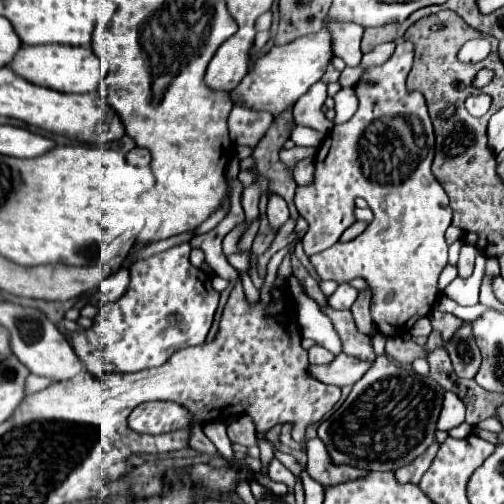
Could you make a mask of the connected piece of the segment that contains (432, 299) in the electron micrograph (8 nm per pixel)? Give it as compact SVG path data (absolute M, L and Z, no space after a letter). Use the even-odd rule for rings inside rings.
M403 41L397 45L389 61L363 71L361 79L355 85L355 93L359 99L359 107L355 115L349 121L333 127L333 131L325 137L323 145L317 149L313 181L309 185L297 185L295 189L295 207L299 215L309 223L305 235L301 237L301 243L303 243L303 251L311 257L315 271L319 273L321 279L333 279L339 285L349 283L355 277L365 279L373 293L371 317L377 329L389 337L407 333L419 317L425 317L435 307L439 297L437 279L447 265L445 229L451 225L449 197L431 173L431 163L435 153L435 133L427 113L425 97L417 91L407 91L405 87L411 65L413 65L413 45L411 41ZM357 197L363 197L367 201L375 219L367 225L363 235L359 235L349 243L339 243L341 233L347 227L351 227L355 221L353 201Z

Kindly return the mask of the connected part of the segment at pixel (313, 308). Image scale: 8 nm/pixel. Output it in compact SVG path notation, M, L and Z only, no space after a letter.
M289 279L289 291L297 303L297 319L301 325L301 335L317 341L321 347L339 355L343 351L341 349L343 345L327 315L319 311L319 305L313 299L301 293L301 285L297 283L297 279Z

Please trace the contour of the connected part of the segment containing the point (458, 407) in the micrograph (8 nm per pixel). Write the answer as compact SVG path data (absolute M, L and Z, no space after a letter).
M445 393L441 417L439 417L439 431L451 431L453 427L459 427L465 421L465 405L455 397L455 393Z

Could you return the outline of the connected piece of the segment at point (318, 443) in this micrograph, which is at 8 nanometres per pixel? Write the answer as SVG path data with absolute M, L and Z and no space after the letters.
M319 439L308 440L307 448L307 473L319 481L323 487L331 487L331 485L341 485L347 481L355 481L361 477L367 477L369 471L361 471L355 467L347 467L347 465L331 465L327 461L327 449L324 443Z

